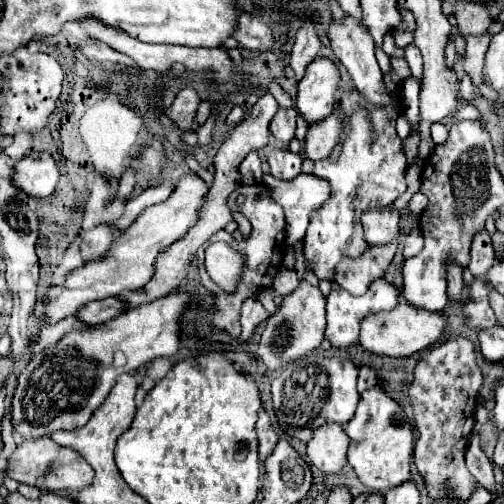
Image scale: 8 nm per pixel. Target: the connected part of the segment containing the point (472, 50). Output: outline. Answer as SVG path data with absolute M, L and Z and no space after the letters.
M490 34L468 35L465 38L466 42L466 60L464 60L464 70L466 74L470 74L472 82L480 86L482 90L482 96L490 98L490 100L496 100L499 95L484 82L482 78L482 66L484 66L484 56L486 56L486 50L488 50L488 44L492 40Z

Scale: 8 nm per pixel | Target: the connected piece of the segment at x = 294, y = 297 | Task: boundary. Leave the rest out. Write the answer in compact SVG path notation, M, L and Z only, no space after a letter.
M300 280L298 288L288 294L278 310L268 316L264 322L260 342L258 342L258 358L264 362L268 370L278 370L288 362L298 360L298 352L312 352L324 340L326 330L326 298L318 290L318 286L310 286L306 280Z

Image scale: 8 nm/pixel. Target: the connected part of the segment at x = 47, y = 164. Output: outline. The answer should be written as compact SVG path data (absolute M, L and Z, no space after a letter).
M30 152L20 162L16 162L14 184L36 198L46 198L54 192L60 178L58 166L60 164L50 152Z

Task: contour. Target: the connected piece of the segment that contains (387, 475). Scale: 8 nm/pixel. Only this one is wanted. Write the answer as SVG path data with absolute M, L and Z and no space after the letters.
M380 386L362 392L358 410L352 422L346 424L346 434L350 436L348 464L354 468L366 488L384 492L410 480L410 456L414 450L414 436L410 424L402 416L400 404L394 402Z

